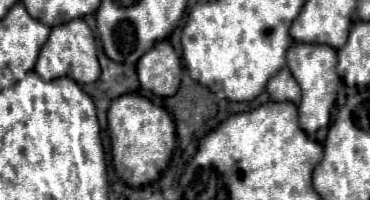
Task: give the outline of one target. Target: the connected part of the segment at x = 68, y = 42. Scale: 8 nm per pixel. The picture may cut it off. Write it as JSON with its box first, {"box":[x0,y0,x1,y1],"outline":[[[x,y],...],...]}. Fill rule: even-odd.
{"box":[35,20,99,84],"outline":[[[71,20],[59,26],[51,28],[51,34],[47,38],[47,42],[43,44],[37,64],[35,64],[35,72],[43,78],[43,80],[53,80],[53,78],[61,78],[61,76],[69,76],[79,84],[91,84],[99,78],[99,62],[97,62],[97,50],[95,50],[95,38],[89,30],[89,26],[85,24],[85,20]]]}

